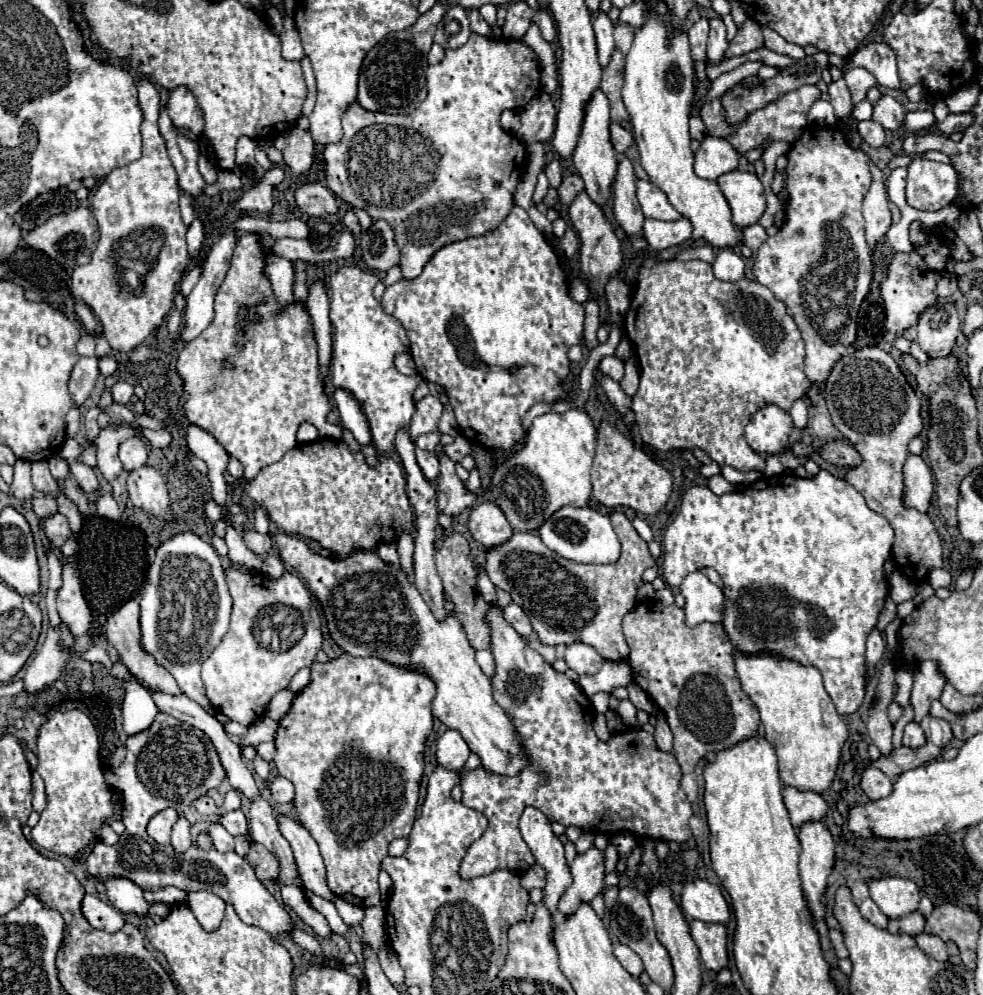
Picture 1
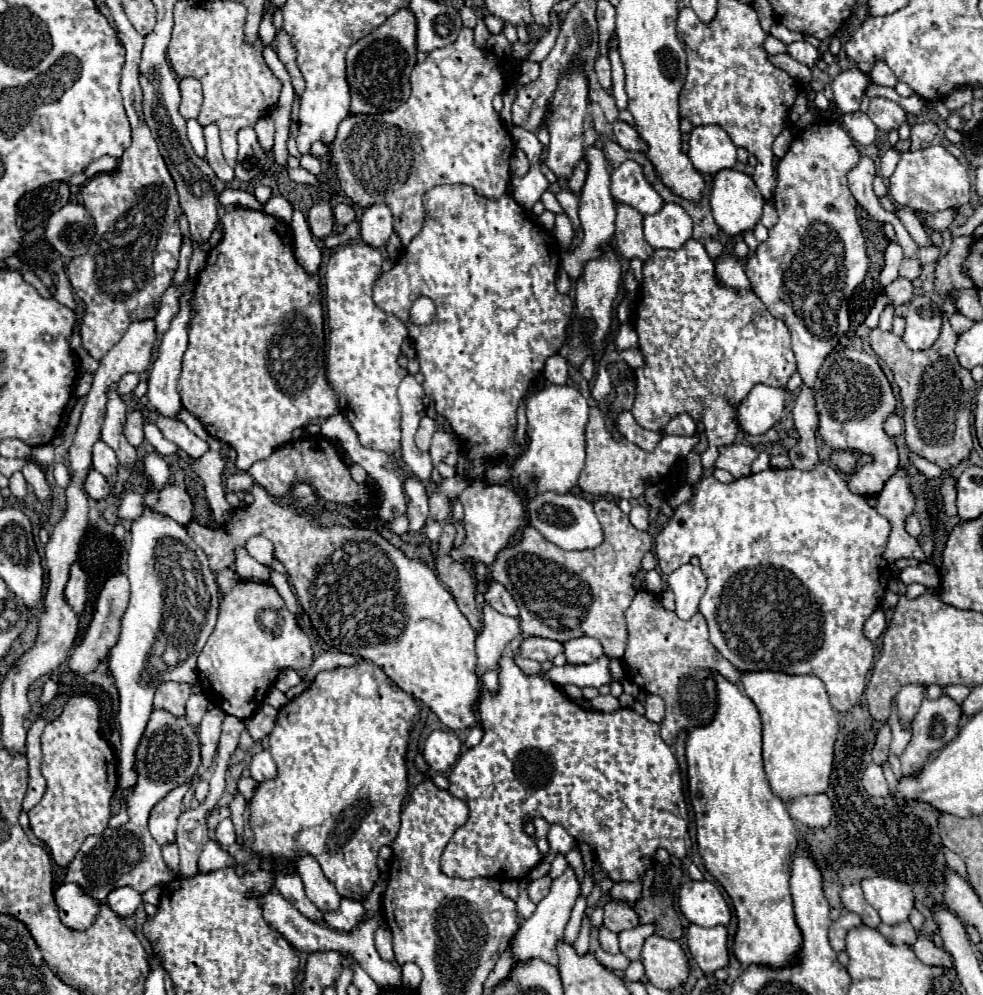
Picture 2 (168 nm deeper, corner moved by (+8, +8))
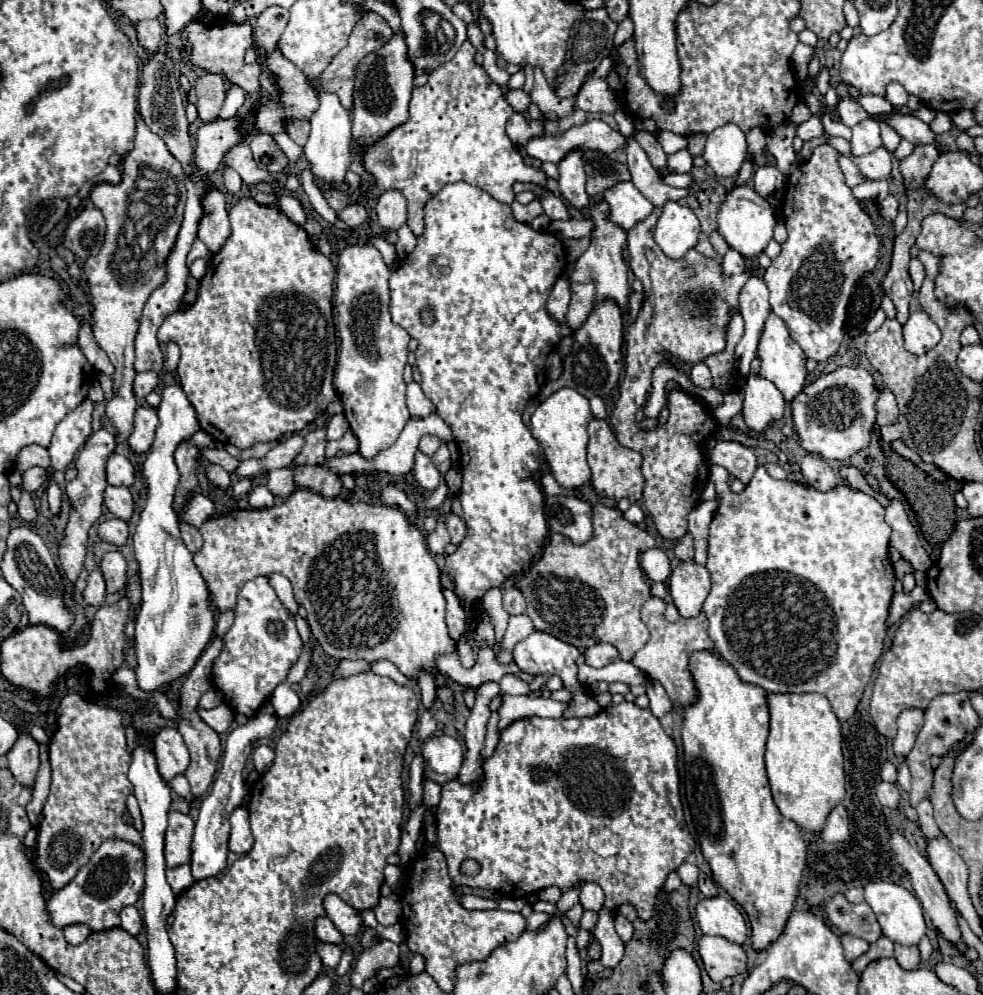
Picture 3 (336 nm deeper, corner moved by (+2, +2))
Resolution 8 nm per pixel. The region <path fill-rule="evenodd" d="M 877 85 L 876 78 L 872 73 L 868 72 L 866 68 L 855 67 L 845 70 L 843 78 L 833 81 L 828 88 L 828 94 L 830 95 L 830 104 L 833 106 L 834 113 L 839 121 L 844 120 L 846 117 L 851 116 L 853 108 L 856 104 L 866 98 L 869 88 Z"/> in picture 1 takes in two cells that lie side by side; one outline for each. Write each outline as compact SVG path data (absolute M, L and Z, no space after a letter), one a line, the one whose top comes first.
M855 67L845 70L843 79L851 92L852 103L859 104L866 98L869 88L877 85L876 78L866 68Z
M843 78L833 81L828 88L830 95L830 104L833 106L834 113L839 121L844 120L846 117L851 116L854 108L852 103L851 92L848 85Z

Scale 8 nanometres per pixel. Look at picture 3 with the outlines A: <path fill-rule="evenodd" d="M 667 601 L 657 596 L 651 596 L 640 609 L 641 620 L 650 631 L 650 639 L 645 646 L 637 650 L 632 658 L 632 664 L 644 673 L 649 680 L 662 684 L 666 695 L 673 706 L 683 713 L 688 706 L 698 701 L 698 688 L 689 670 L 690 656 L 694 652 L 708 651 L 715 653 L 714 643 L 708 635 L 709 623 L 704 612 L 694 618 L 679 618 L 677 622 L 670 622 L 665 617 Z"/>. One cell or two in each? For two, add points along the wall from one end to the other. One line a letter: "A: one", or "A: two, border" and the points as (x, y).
A: one

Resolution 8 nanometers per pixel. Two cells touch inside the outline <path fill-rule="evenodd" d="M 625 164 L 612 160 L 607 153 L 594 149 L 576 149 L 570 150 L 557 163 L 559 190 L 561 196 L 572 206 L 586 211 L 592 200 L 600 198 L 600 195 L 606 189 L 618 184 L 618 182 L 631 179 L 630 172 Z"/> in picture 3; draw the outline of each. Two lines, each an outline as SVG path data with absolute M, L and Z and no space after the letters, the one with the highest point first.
M583 149L570 150L557 163L561 196L572 206L586 211L592 199L586 193L587 175L584 169Z
M583 149L582 156L587 175L585 190L592 200L600 198L600 195L614 184L631 179L627 166L612 160L607 153Z

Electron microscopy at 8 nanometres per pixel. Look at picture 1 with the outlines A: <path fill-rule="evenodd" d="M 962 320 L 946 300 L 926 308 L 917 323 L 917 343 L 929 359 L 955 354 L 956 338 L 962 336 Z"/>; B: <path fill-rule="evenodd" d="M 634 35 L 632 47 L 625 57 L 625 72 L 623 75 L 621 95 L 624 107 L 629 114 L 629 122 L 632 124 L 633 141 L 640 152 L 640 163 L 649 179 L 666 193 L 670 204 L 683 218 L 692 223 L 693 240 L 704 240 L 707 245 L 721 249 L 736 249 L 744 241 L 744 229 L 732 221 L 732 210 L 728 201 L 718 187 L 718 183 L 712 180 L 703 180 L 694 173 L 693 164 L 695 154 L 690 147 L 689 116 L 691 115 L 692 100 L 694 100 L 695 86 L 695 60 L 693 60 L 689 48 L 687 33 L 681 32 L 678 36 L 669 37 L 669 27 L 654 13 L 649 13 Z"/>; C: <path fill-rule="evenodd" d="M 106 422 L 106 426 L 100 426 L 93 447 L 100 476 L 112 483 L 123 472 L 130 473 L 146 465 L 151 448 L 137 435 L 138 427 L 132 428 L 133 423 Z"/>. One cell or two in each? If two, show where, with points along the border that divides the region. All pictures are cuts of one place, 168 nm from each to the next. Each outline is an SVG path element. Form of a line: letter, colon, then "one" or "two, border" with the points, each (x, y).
A: one
B: one
C: two, border (136, 435), (130, 436), (118, 447), (118, 458), (123, 471)

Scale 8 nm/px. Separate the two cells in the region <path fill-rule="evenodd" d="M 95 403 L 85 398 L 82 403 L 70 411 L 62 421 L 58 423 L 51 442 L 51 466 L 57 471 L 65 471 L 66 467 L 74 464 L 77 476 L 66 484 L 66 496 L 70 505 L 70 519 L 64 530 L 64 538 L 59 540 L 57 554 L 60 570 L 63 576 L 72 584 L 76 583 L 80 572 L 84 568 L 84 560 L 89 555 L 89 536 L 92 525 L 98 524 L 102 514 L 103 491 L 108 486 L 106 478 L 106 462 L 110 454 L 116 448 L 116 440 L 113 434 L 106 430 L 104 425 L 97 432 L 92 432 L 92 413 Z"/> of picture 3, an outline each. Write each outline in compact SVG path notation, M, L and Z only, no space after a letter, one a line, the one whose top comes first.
M85 398L58 423L51 442L51 466L57 471L65 471L74 464L79 448L84 445L92 432L92 413L95 403Z
M104 425L97 432L93 432L79 448L74 461L77 476L66 484L66 496L70 505L70 519L64 530L64 538L59 540L57 554L60 563L60 570L63 576L72 584L76 583L80 572L84 568L84 560L89 555L89 536L92 525L98 524L98 519L102 514L103 507L103 491L108 486L106 478L106 462L110 454L113 454L116 448L116 440L113 434L106 430Z

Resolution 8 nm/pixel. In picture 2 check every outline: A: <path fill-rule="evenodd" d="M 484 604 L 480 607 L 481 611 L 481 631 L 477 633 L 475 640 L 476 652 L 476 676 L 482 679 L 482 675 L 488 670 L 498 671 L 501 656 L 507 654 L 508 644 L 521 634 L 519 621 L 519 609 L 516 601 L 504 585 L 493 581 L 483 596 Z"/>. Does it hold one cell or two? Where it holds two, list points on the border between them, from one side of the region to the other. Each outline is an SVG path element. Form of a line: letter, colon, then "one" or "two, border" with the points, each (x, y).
A: two, border (485, 603), (508, 616), (518, 617)

